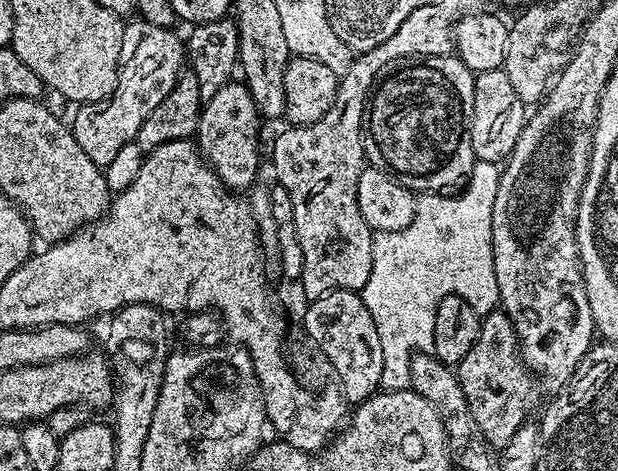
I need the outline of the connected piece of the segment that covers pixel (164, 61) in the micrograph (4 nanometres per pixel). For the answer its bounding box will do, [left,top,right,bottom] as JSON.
[72,19,188,166]

